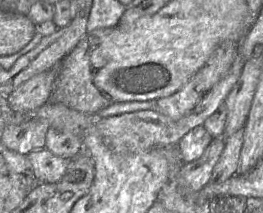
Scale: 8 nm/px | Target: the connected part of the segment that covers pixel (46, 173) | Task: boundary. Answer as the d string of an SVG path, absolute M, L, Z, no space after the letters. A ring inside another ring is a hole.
M46 147L27 155L34 176L39 183L56 183L66 172L70 159L53 154Z

